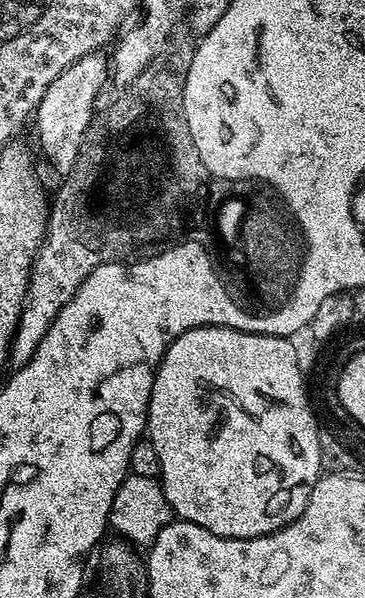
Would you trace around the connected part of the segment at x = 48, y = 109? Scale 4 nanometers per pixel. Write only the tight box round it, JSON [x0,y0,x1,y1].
[33,50,109,174]

